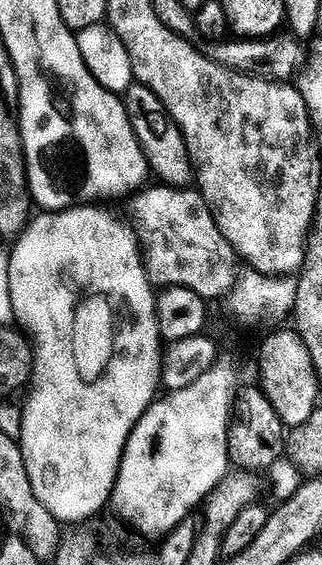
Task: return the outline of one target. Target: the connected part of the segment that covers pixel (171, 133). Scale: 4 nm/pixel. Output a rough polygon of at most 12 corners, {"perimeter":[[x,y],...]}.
{"perimeter":[[132,84],[123,98],[150,170],[188,188],[195,165],[161,100]]}

